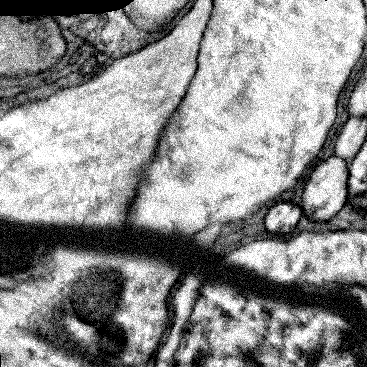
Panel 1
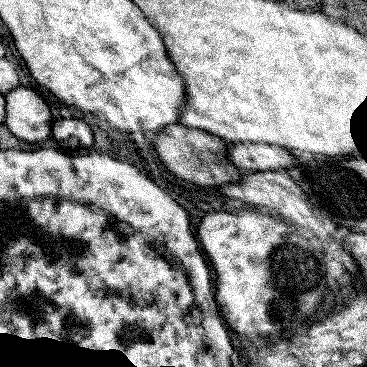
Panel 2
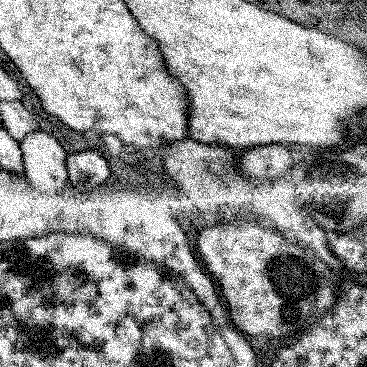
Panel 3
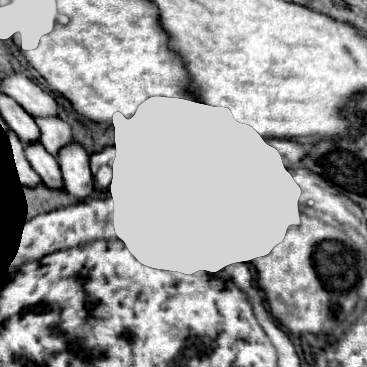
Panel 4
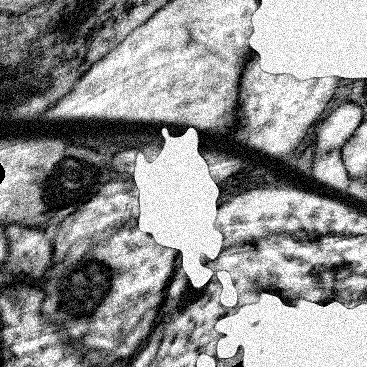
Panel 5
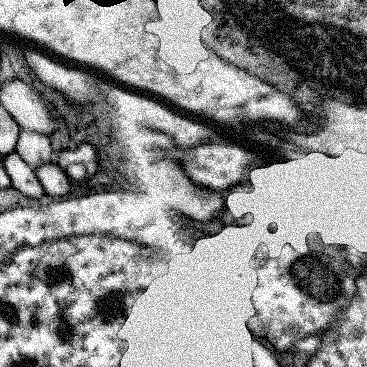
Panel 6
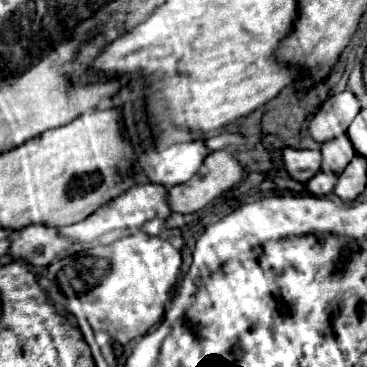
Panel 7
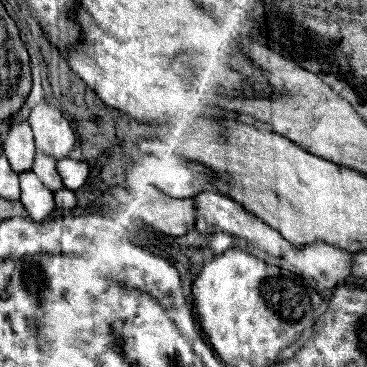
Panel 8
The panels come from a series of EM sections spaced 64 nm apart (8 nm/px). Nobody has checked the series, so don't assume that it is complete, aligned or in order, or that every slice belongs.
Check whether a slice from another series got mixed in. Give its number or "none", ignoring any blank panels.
none

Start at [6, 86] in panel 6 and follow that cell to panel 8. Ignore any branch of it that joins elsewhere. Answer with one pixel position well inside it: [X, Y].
[54, 137]

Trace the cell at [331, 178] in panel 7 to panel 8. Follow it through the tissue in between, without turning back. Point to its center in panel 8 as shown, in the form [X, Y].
[64, 199]

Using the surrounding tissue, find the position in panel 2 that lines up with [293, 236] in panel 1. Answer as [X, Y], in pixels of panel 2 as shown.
[63, 151]

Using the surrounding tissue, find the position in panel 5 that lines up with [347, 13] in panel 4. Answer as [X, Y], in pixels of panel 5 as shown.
[31, 95]

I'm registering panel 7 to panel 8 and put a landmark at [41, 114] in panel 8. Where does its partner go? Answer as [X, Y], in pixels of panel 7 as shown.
[340, 109]

